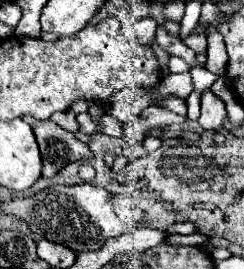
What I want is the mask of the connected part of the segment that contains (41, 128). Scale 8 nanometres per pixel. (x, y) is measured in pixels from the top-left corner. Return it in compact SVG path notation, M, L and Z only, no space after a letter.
M31 116L23 118L35 132L41 156L43 156L43 176L53 178L61 168L75 160L91 158L93 152L87 144L77 140L71 132L63 130L51 120L35 120Z

